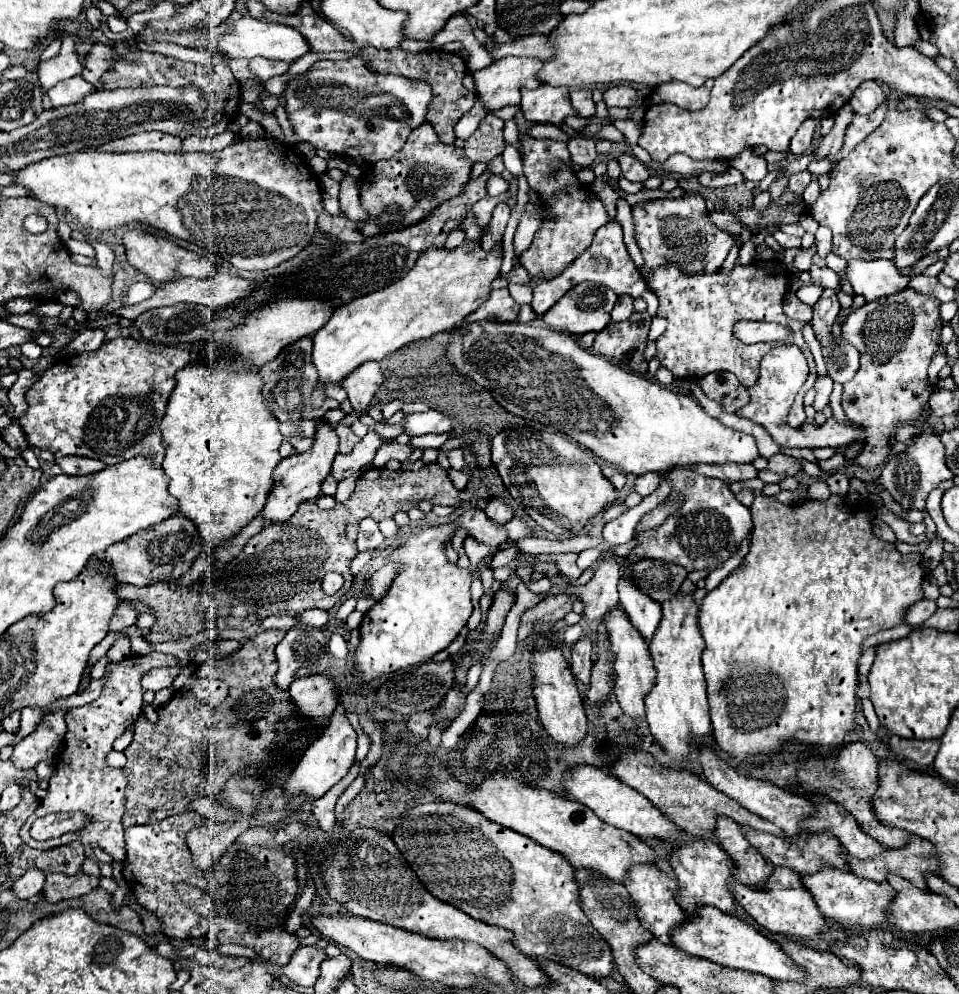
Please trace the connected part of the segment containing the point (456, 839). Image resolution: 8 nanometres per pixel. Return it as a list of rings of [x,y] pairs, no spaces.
[[[448,802],[420,804],[402,814],[402,824],[392,830],[394,844],[424,882],[424,886],[442,902],[456,906],[458,910],[470,914],[492,926],[502,926],[512,932],[512,940],[520,952],[530,958],[546,958],[568,968],[574,968],[586,976],[608,978],[614,970],[614,960],[610,946],[592,928],[590,920],[580,908],[578,884],[574,878],[574,868],[568,860],[528,836],[504,828],[500,824],[488,822],[480,812],[466,806]]]

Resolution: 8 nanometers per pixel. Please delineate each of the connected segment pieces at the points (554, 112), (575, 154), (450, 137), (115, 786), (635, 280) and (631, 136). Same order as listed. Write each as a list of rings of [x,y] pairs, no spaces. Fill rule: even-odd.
[[[542,84],[536,90],[522,88],[522,112],[528,122],[534,124],[556,124],[560,126],[566,116],[576,116],[576,110],[568,98],[570,90],[560,86],[554,88],[550,84]]]
[[[574,138],[574,140],[568,142],[568,150],[570,150],[572,162],[576,162],[576,164],[582,166],[582,168],[594,164],[594,160],[598,158],[598,152],[596,152],[596,148],[594,148],[594,140]]]
[[[360,48],[362,60],[372,66],[376,72],[398,74],[408,80],[424,80],[432,86],[432,102],[428,106],[426,121],[436,130],[440,142],[454,144],[454,124],[462,114],[466,114],[474,106],[474,94],[462,86],[462,78],[466,76],[466,64],[460,56],[448,54],[444,50],[426,50],[426,52],[406,52],[406,50],[376,50],[376,48]]]
[[[150,652],[144,656],[130,656],[122,662],[108,664],[106,676],[104,676],[104,690],[100,698],[94,702],[72,708],[66,712],[66,736],[64,736],[64,750],[56,758],[54,774],[50,778],[48,794],[36,808],[36,812],[28,818],[34,822],[40,816],[52,814],[52,812],[68,812],[68,810],[80,810],[86,816],[90,816],[90,822],[84,830],[78,834],[64,834],[60,838],[54,838],[58,846],[80,842],[88,848],[102,848],[108,852],[116,862],[124,862],[124,826],[120,822],[124,814],[124,788],[126,788],[126,776],[122,770],[110,768],[106,764],[106,756],[112,750],[112,742],[130,726],[142,712],[142,686],[140,680],[144,672],[150,672],[152,668],[160,666],[176,666],[174,656],[166,656],[160,652]]]
[[[610,220],[608,224],[604,224],[602,228],[596,230],[594,234],[594,240],[590,244],[590,248],[580,254],[560,276],[548,280],[548,282],[542,282],[534,288],[534,300],[532,300],[532,308],[538,316],[542,316],[550,306],[554,306],[570,288],[574,288],[576,284],[580,282],[596,282],[596,284],[602,284],[606,288],[612,288],[616,294],[632,294],[634,298],[642,296],[646,302],[648,302],[648,314],[654,316],[656,310],[658,310],[658,298],[654,294],[650,294],[640,270],[634,266],[634,262],[630,260],[628,256],[628,250],[624,244],[622,227],[618,222]]]
[[[628,118],[628,120],[616,120],[614,126],[626,136],[626,140],[628,140],[632,146],[638,144],[638,138],[640,138],[640,132],[642,132],[642,124],[636,124],[634,120]]]

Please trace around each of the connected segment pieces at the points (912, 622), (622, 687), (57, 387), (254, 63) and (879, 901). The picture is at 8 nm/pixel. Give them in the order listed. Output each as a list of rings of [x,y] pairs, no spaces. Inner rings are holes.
[[[920,600],[920,602],[916,602],[916,604],[912,604],[910,606],[910,610],[908,610],[908,614],[904,614],[904,622],[908,624],[908,626],[922,626],[924,624],[924,620],[928,620],[934,612],[936,612],[936,602],[930,602],[930,600]]]
[[[620,606],[614,610],[608,610],[608,614],[604,614],[604,622],[608,626],[608,640],[612,642],[612,652],[614,652],[614,672],[616,672],[614,692],[618,696],[618,702],[620,702],[624,714],[628,714],[634,720],[642,720],[642,718],[646,718],[644,696],[654,686],[654,678],[656,678],[656,670],[652,668],[648,644],[640,636],[640,632],[632,626],[630,618],[622,614]]]
[[[114,338],[94,352],[74,354],[64,362],[56,362],[26,392],[28,412],[20,420],[26,442],[38,450],[50,450],[56,458],[84,456],[102,460],[112,466],[134,456],[144,456],[150,458],[154,466],[162,466],[164,446],[160,420],[166,412],[166,402],[176,386],[174,376],[188,364],[188,348],[156,346],[146,340],[138,342],[134,338]]]
[[[252,58],[250,60],[250,70],[262,80],[270,80],[274,76],[282,76],[286,74],[290,68],[290,62],[282,62],[282,60],[268,60],[268,58]]]
[[[820,870],[820,874],[808,874],[808,878],[800,878],[804,886],[808,886],[808,892],[812,898],[816,898],[816,906],[820,912],[838,924],[860,924],[860,926],[872,926],[872,924],[890,924],[884,916],[884,908],[892,904],[894,888],[888,882],[872,882],[858,878],[854,874],[844,874],[844,870]]]

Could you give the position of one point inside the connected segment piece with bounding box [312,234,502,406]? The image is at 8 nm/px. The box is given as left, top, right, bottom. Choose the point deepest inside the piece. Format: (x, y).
(444, 286)

